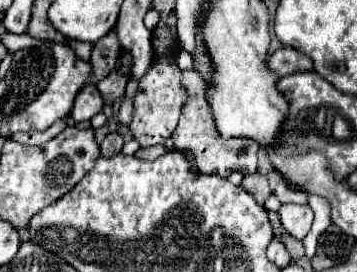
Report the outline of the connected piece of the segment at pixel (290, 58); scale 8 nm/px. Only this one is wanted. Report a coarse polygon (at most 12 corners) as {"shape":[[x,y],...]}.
{"shape":[[280,47],[268,67],[282,79],[314,71],[312,59],[296,49]]}

